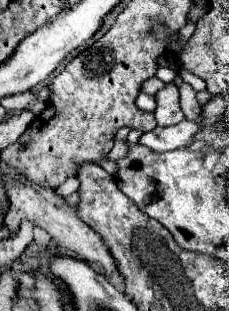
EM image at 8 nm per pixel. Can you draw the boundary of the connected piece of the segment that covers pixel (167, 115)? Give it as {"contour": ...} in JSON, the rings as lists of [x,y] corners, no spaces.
{"contour":[[[174,82],[166,84],[158,94],[156,94],[158,106],[154,110],[158,126],[172,126],[184,120],[184,114],[180,110],[180,94],[178,86]]]}

